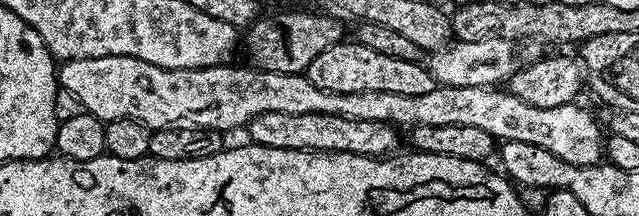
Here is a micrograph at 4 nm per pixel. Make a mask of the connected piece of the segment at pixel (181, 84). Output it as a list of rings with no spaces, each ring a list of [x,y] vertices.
[[[107,55],[106,57],[92,57],[91,59],[75,59],[74,61],[60,62],[57,79],[60,88],[71,91],[71,95],[75,95],[75,99],[79,99],[84,112],[95,115],[103,122],[114,121],[115,119],[135,119],[139,123],[143,123],[150,131],[166,129],[167,127],[203,127],[204,129],[226,131],[225,129],[233,129],[236,125],[241,125],[241,127],[248,126],[249,121],[255,119],[255,115],[267,115],[267,111],[283,111],[283,115],[322,113],[323,115],[343,115],[343,119],[371,119],[371,123],[387,123],[394,127],[402,127],[401,125],[405,125],[404,127],[412,127],[414,125],[426,125],[427,127],[479,127],[482,131],[487,131],[487,135],[491,135],[498,142],[518,141],[519,143],[535,143],[535,147],[544,147],[546,151],[551,151],[551,155],[559,155],[559,159],[563,159],[572,165],[595,165],[603,157],[603,136],[601,137],[601,129],[593,122],[592,115],[587,110],[580,109],[580,104],[577,103],[564,105],[563,107],[531,107],[531,103],[523,103],[523,99],[515,99],[515,95],[511,95],[504,88],[490,87],[488,85],[480,85],[479,87],[438,85],[436,89],[427,91],[427,95],[394,95],[392,91],[351,91],[350,93],[340,93],[339,91],[323,91],[319,87],[315,87],[315,83],[311,83],[311,79],[307,79],[304,73],[280,73],[279,71],[258,69],[248,63],[242,63],[242,65],[233,64],[212,65],[206,69],[164,69],[163,67],[155,67],[155,63],[143,63],[143,59],[124,57],[123,55]]]

